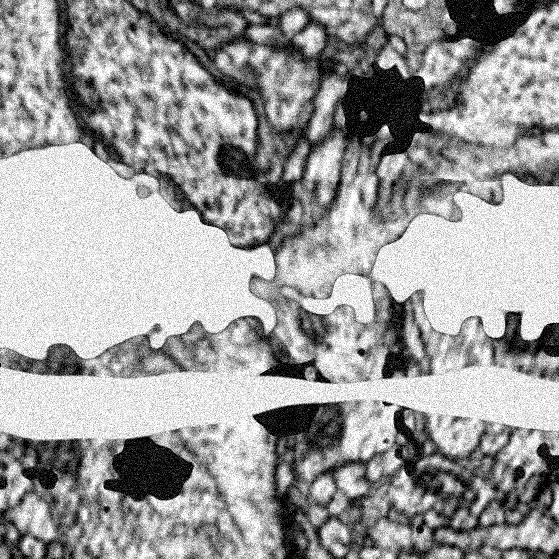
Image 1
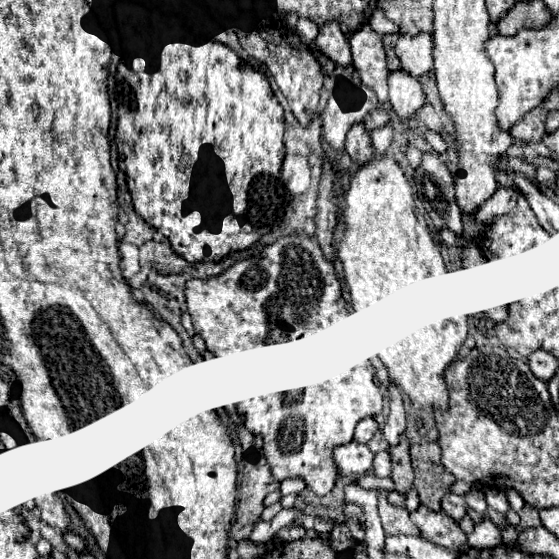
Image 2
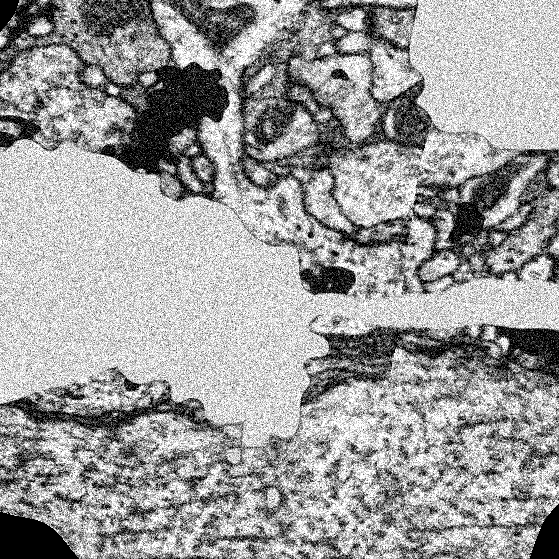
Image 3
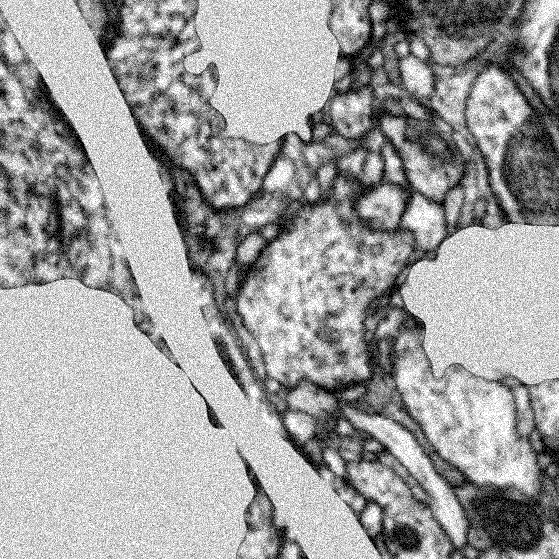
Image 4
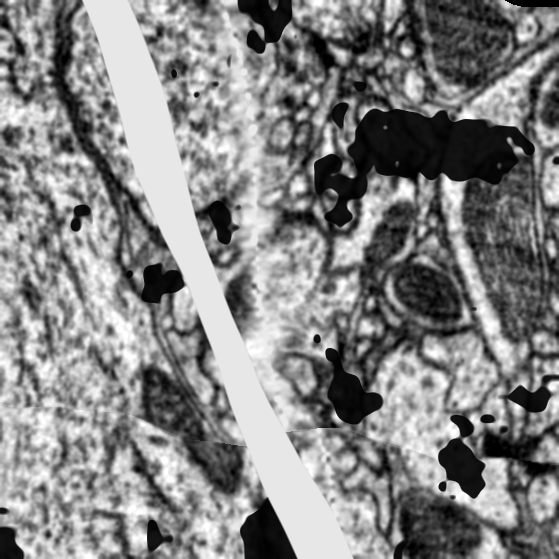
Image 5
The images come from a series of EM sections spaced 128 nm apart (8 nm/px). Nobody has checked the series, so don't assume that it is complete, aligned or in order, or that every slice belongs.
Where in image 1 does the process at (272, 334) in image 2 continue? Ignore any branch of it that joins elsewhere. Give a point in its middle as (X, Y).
(339, 320)

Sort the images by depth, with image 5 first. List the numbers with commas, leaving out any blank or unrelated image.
5, 4, 3, 1, 2

